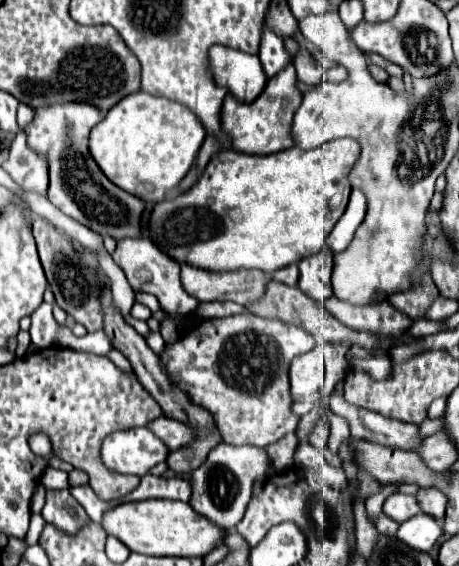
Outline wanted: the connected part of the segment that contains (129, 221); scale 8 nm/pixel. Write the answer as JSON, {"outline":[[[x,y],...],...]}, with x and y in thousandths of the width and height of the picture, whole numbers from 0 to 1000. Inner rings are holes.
{"outline":[[[144,180],[92,187],[74,194],[74,212],[52,226],[52,233],[61,244],[61,258],[105,283],[105,350],[118,364],[126,364],[166,392],[214,410],[218,417],[244,417],[248,424],[305,420],[305,385],[314,378],[314,357],[244,325],[205,286],[192,261],[196,230],[222,208],[227,194],[205,191],[205,184]]]}

